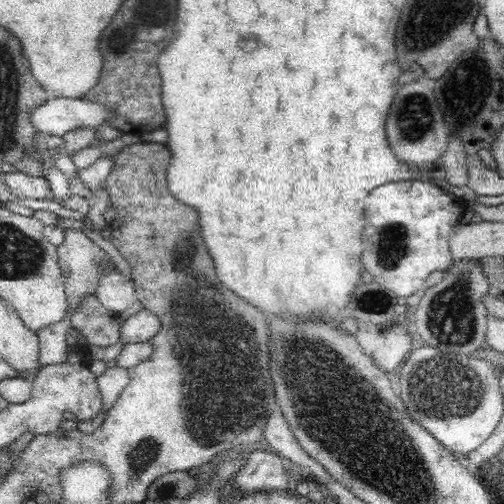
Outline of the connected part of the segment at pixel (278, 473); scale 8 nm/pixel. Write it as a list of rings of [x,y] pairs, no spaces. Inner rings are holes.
[[[254,450],[248,452],[242,460],[241,470],[228,481],[239,499],[266,491],[287,493],[288,474],[279,455]]]

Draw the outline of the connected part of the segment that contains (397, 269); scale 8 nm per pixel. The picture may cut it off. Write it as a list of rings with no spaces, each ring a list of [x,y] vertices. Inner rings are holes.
[[[405,179],[398,182],[390,182],[384,186],[378,186],[372,190],[366,198],[363,206],[363,216],[366,218],[366,228],[364,228],[364,256],[362,264],[366,272],[373,276],[373,280],[387,289],[395,292],[399,297],[408,298],[421,288],[427,287],[426,280],[433,272],[446,272],[453,264],[453,255],[450,254],[448,238],[450,233],[459,223],[459,215],[464,214],[464,206],[459,202],[459,197],[454,194],[446,194],[434,184],[420,182],[420,180]]]

